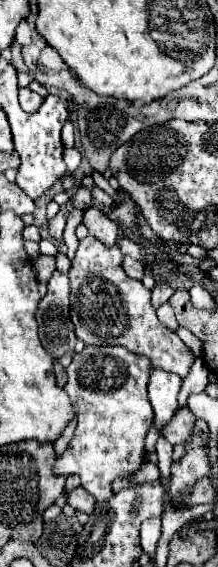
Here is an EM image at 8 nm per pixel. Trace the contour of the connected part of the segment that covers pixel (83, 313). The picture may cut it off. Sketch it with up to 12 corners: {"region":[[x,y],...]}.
{"region":[[88,235],[70,277],[86,345],[124,345],[186,377],[194,357],[122,269]]}

